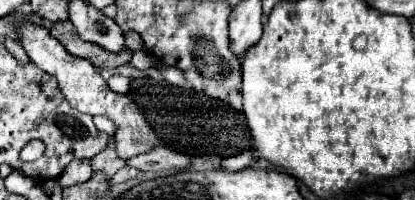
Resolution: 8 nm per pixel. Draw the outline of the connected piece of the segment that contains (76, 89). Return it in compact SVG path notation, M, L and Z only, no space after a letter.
M23 23L21 29L23 29L21 43L23 43L29 59L33 59L47 73L53 73L53 77L57 77L59 87L61 87L65 99L69 101L69 105L73 105L79 113L103 115L115 123L115 143L117 143L117 155L121 159L149 153L151 149L155 149L161 143L155 129L147 123L143 111L125 93L113 93L93 63L65 53L65 47L61 43L57 43L55 37L51 37L47 27Z

